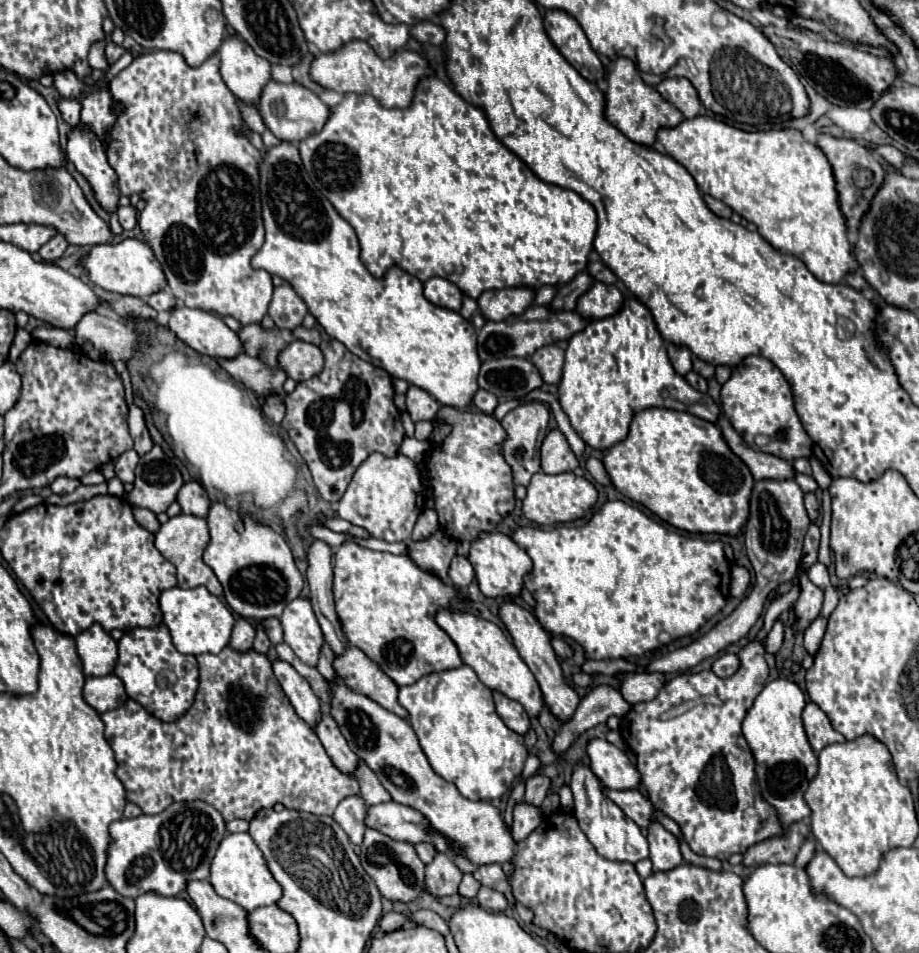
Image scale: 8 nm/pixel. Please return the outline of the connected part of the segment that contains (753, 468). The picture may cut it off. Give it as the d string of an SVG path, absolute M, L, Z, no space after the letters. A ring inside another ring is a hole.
M721 413L719 421L717 421L727 445L731 447L731 451L741 457L741 461L745 461L745 465L749 467L751 475L755 477L755 481L761 479L793 479L793 465L785 459L779 459L771 453L763 453L757 451L753 447L749 447L741 435L733 429L733 425L729 425L729 419L725 419L725 415Z

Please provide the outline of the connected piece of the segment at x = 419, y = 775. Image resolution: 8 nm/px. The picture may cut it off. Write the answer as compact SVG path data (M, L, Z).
M341 679L335 687L331 715L345 735L351 751L375 771L393 801L417 809L429 821L429 829L437 829L437 833L445 833L445 837L449 837L453 851L469 859L473 865L503 865L513 857L515 841L501 809L489 801L465 799L453 783L439 777L419 747L417 735L413 733L409 721L383 709L373 699L349 689L349 685Z

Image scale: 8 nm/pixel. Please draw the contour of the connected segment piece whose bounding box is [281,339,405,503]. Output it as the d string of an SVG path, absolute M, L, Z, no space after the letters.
M329 339L323 341L321 351L325 355L325 367L321 371L321 375L301 381L293 393L285 395L285 405L287 405L287 413L283 419L283 427L289 431L291 441L295 443L295 447L299 449L301 457L305 459L315 487L319 491L319 495L329 501L335 503L343 497L355 469L373 453L381 453L385 457L395 457L399 453L399 445L405 437L404 428L401 422L401 412L393 403L393 385L391 385L391 377L385 369L375 367L359 357L355 357L351 351L347 351L347 347L337 341L337 339Z

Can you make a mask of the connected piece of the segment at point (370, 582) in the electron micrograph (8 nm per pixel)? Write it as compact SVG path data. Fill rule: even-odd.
M353 541L337 549L333 573L335 609L349 643L377 661L399 687L413 685L429 673L463 665L457 645L435 621L441 609L469 609L469 603L459 597L455 585L425 573L409 555L379 553Z

